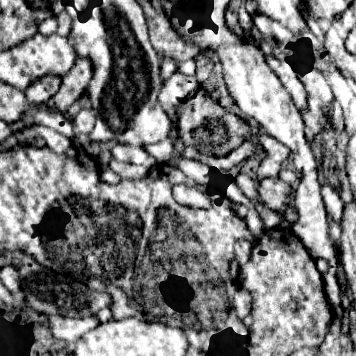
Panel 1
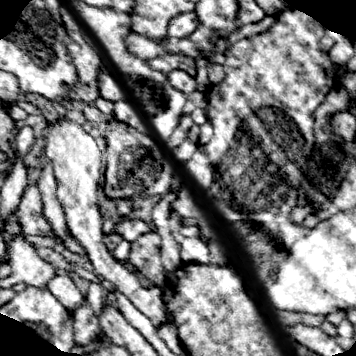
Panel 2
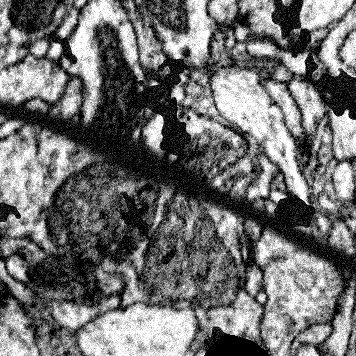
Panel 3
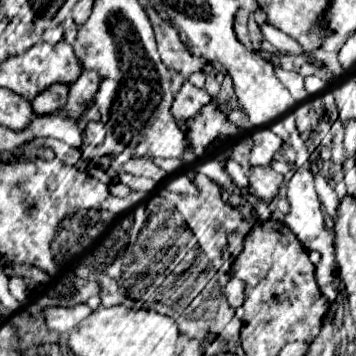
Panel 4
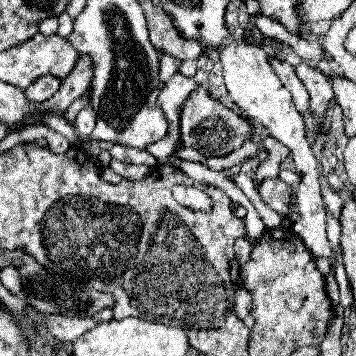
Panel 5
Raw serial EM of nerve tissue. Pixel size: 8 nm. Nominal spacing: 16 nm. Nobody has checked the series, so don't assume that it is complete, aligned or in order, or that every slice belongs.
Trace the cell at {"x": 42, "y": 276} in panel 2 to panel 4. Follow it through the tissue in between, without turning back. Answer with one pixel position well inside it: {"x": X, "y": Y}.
{"x": 352, "y": 102}

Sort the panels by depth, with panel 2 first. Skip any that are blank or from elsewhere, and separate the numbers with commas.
2, 3, 5, 1, 4

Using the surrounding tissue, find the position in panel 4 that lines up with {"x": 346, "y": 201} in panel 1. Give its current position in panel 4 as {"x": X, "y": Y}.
{"x": 340, "y": 194}

